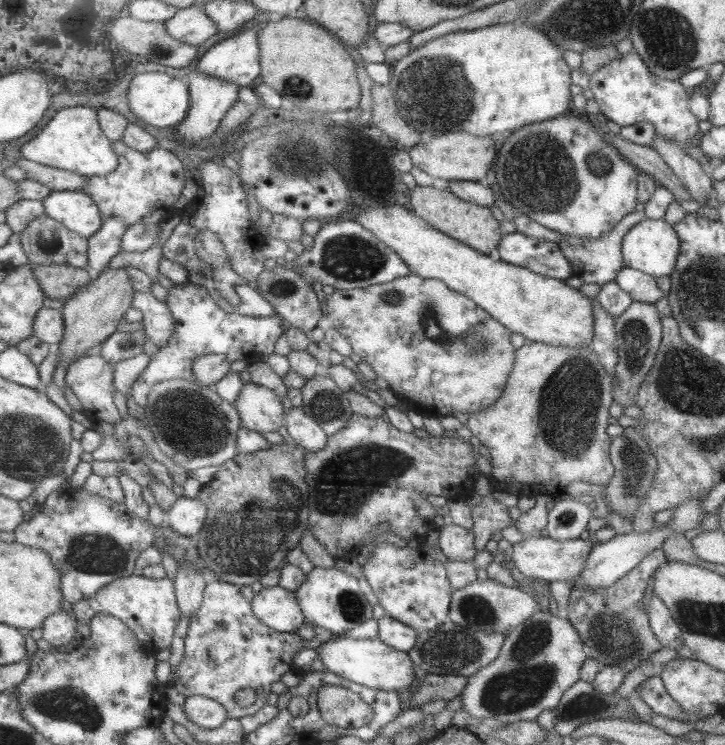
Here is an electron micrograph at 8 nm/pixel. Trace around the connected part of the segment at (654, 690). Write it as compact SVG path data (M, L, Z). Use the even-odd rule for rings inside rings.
M647 677L635 688L634 695L638 696L655 715L659 714L678 721L686 718L682 708L667 694L660 677Z

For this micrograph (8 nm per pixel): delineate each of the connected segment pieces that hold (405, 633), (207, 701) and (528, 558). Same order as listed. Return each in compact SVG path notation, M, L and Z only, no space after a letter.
M387 614L377 622L379 623L379 638L389 646L409 653L417 644L419 630L415 630L412 626Z
M206 696L186 697L183 707L195 724L208 729L219 728L229 718L228 710L219 701Z
M524 536L520 542L512 544L510 560L513 562L513 566L525 576L526 580L537 578L548 583L555 580L569 581L579 574L592 546L593 543L588 539L581 540L579 537L559 542L549 537Z

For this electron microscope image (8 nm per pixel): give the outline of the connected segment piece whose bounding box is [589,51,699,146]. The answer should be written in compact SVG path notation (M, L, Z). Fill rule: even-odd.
M634 51L614 58L590 74L589 86L600 108L601 120L611 120L619 127L650 122L657 136L681 146L687 146L686 140L698 132L699 120L688 109L685 88L677 79L669 80L651 74Z

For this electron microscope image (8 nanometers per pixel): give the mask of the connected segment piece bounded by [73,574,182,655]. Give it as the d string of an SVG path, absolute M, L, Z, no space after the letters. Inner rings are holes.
M137 574L105 585L93 598L86 599L73 606L73 614L81 622L87 622L92 628L91 622L101 613L109 613L120 618L136 633L136 637L144 650L157 654L171 646L177 624L181 620L181 606L176 595L175 581L168 576L161 580L139 576Z

